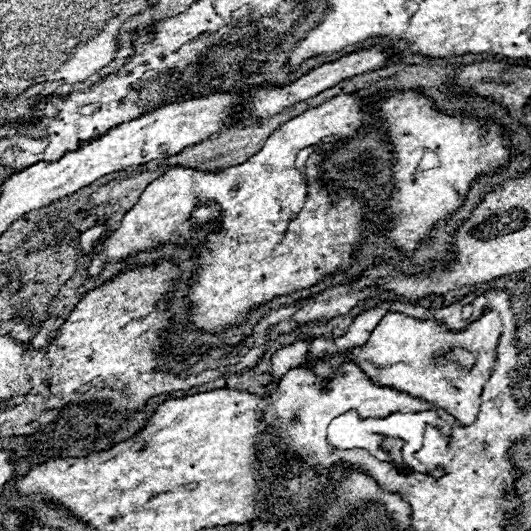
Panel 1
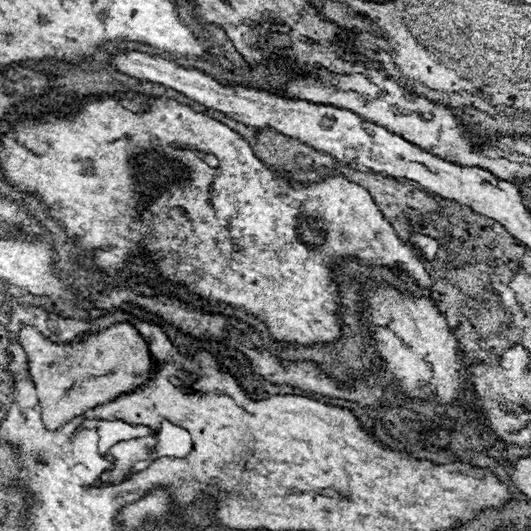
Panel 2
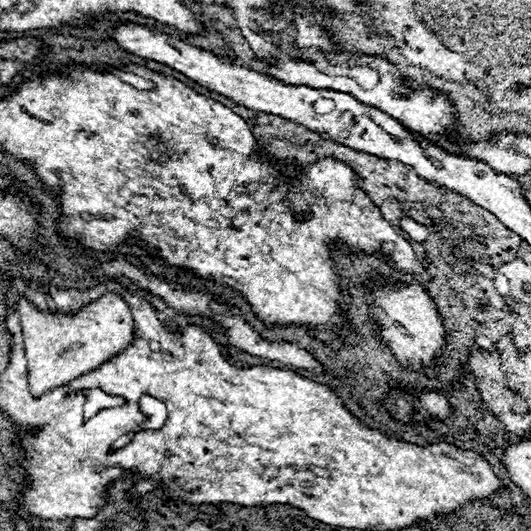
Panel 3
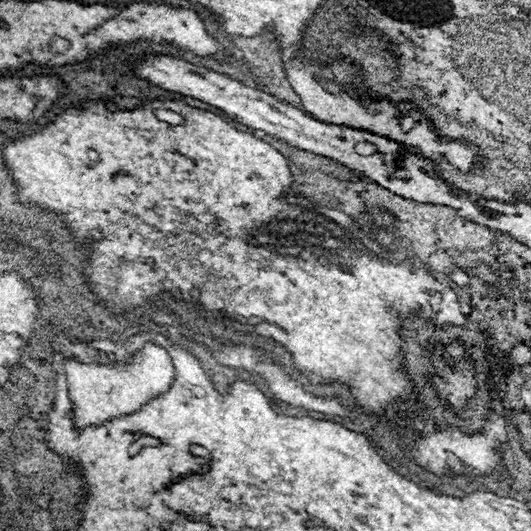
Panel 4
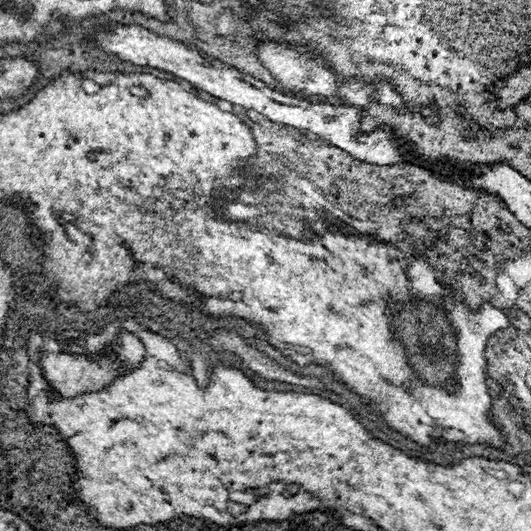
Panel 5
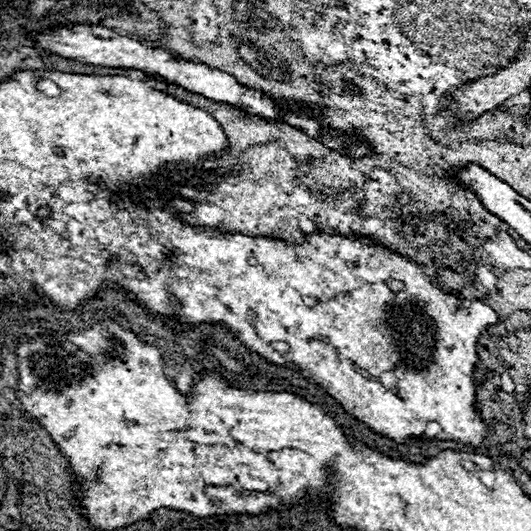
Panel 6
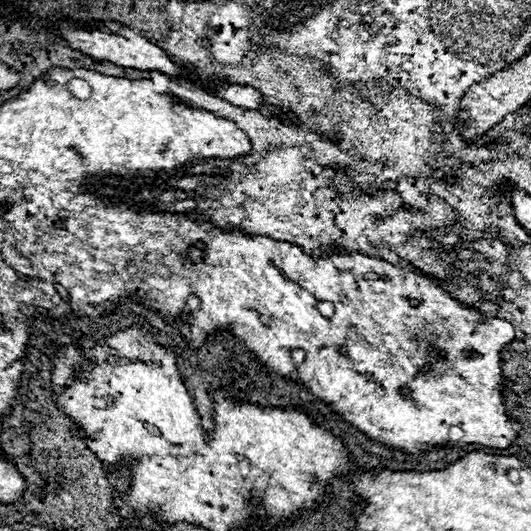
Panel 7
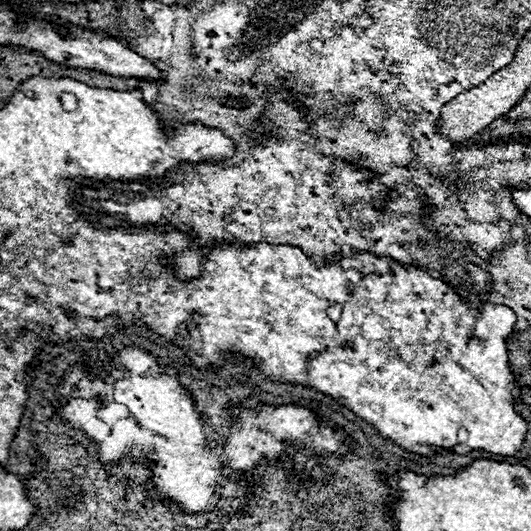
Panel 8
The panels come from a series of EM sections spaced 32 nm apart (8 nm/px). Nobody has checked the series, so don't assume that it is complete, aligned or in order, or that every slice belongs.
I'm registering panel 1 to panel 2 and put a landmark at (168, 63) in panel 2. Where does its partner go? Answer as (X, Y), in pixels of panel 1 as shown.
(348, 55)

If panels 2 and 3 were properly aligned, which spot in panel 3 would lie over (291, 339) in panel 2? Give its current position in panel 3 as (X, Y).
(278, 312)

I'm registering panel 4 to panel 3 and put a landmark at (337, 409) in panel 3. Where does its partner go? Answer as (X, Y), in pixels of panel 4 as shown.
(378, 457)

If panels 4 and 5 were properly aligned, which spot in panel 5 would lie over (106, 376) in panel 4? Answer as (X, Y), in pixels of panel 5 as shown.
(77, 359)

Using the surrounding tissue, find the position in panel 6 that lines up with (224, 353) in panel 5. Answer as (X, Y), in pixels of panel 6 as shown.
(206, 353)

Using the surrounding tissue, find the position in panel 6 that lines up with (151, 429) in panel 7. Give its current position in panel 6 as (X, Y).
(128, 422)

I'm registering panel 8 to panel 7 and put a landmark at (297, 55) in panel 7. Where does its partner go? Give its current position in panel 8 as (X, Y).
(287, 56)

